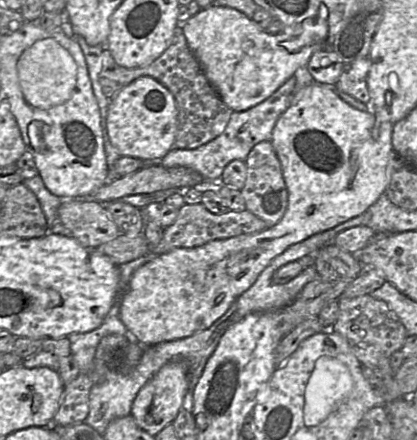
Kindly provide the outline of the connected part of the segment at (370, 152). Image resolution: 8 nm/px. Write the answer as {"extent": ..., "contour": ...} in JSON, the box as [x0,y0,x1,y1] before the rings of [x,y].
{"extent":[119,82,395,346],"contour":[[[313,82],[301,90],[293,97],[286,111],[278,118],[272,133],[272,145],[280,161],[282,174],[288,191],[288,206],[282,219],[275,225],[267,227],[261,232],[252,234],[242,234],[239,236],[210,241],[202,246],[194,248],[177,248],[166,253],[159,254],[151,261],[139,267],[132,275],[128,287],[120,296],[119,317],[128,332],[142,346],[153,346],[162,342],[169,342],[183,339],[208,329],[229,309],[231,304],[256,281],[263,269],[279,254],[288,247],[299,243],[308,237],[324,232],[335,226],[355,218],[374,204],[378,198],[385,193],[394,171],[395,150],[392,146],[393,124],[389,121],[378,122],[374,114],[358,110],[344,100],[342,100],[333,86]]]}

